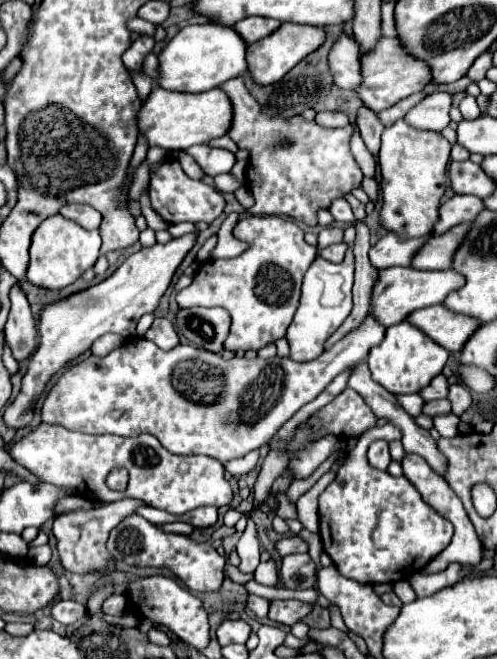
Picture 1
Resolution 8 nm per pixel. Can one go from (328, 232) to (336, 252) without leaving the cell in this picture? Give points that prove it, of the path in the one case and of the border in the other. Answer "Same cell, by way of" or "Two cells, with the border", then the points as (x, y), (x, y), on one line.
Two cells, with the border (322, 250), (326, 246), (343, 242)

